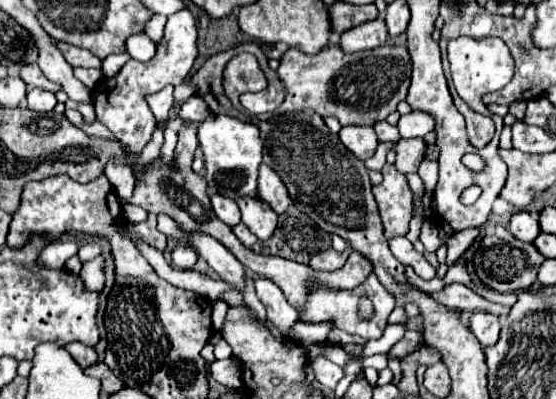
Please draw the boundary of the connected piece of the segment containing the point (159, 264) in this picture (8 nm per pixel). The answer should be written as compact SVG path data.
M132 236L132 240L138 244L138 248L142 250L144 258L152 264L152 268L158 272L158 276L164 278L164 280L168 280L170 284L174 284L174 286L178 286L178 288L184 288L184 290L192 290L192 292L196 292L196 294L202 294L202 296L206 296L210 302L218 302L222 292L234 290L228 282L224 284L222 280L212 280L212 278L208 278L206 274L200 274L200 272L196 272L196 270L188 270L188 272L178 270L178 268L170 266L170 264L164 260L164 256L162 256L160 250L146 246L140 238L134 238L134 236Z

